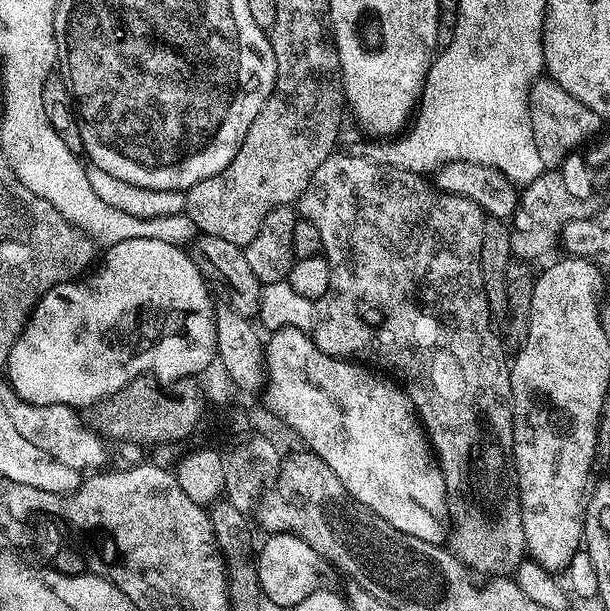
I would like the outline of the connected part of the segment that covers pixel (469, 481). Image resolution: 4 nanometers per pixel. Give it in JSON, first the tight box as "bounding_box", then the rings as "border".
{"bounding_box":[298,154,526,574],"border":[[[333,154],[326,158],[326,162],[322,162],[322,166],[318,166],[318,170],[314,170],[314,174],[310,178],[310,182],[306,186],[306,190],[300,196],[298,201],[298,212],[303,219],[308,220],[314,226],[318,226],[318,230],[324,235],[324,250],[323,255],[328,257],[328,263],[335,266],[337,269],[348,268],[348,284],[333,283],[331,288],[326,290],[326,294],[322,294],[322,298],[318,298],[312,305],[310,335],[318,346],[318,350],[322,350],[328,356],[334,356],[337,360],[350,360],[353,362],[363,362],[368,366],[376,366],[372,364],[381,364],[384,368],[393,368],[396,372],[401,372],[404,375],[403,383],[407,385],[406,391],[412,399],[412,404],[416,408],[416,414],[420,417],[420,423],[426,433],[427,439],[430,441],[431,451],[434,453],[444,475],[446,482],[446,490],[448,491],[448,513],[450,515],[450,548],[459,560],[468,565],[469,568],[480,574],[512,574],[516,568],[526,558],[526,549],[524,547],[524,527],[522,526],[522,510],[520,509],[520,488],[516,485],[516,461],[512,459],[512,370],[510,367],[509,357],[504,357],[506,353],[506,345],[502,339],[501,333],[492,329],[492,319],[494,313],[488,307],[486,290],[484,289],[484,280],[482,276],[482,266],[480,259],[482,258],[482,238],[483,226],[486,219],[486,213],[474,201],[468,197],[452,195],[449,192],[441,191],[431,179],[425,178],[421,173],[411,172],[410,170],[402,170],[401,168],[391,168],[389,164],[377,164],[375,160],[368,159],[367,155],[360,156],[340,156],[341,154]]]}

